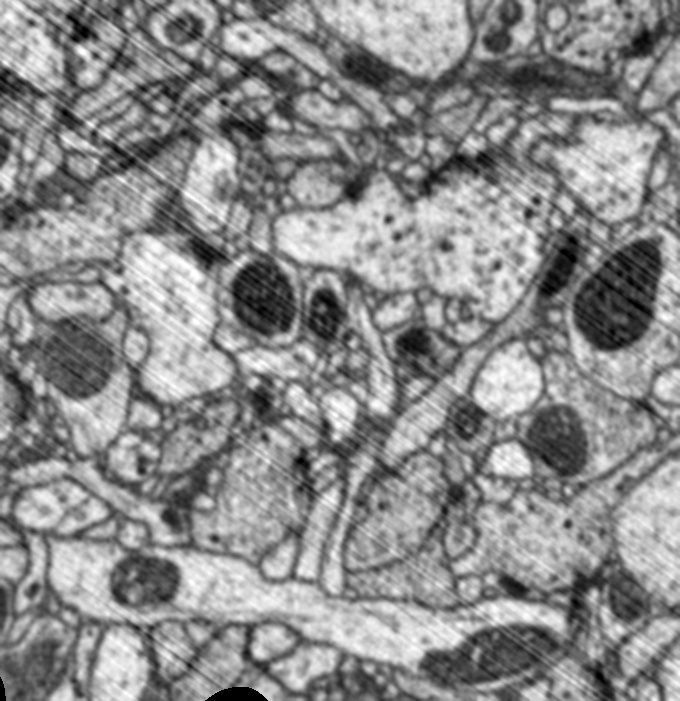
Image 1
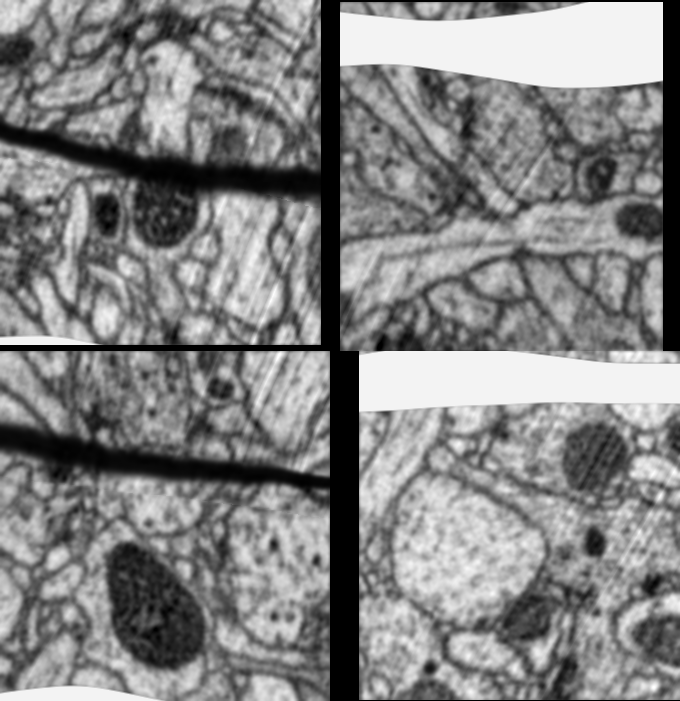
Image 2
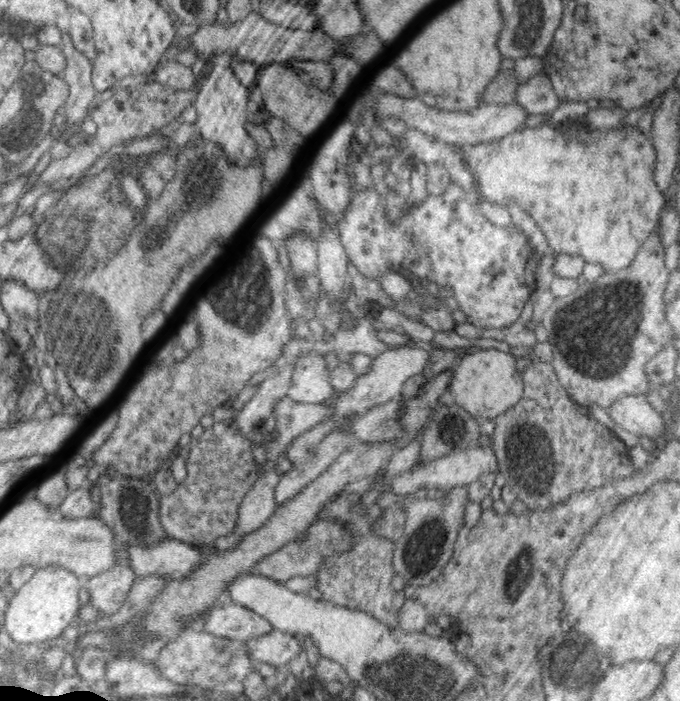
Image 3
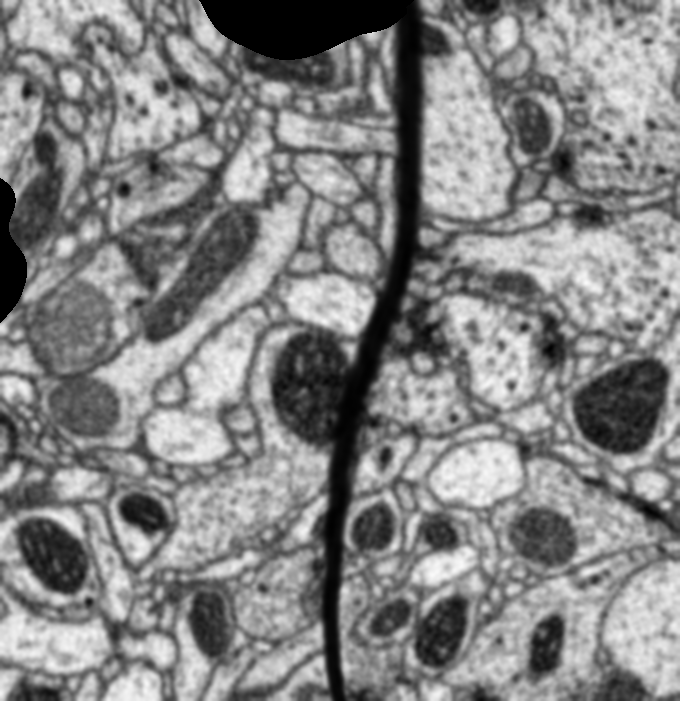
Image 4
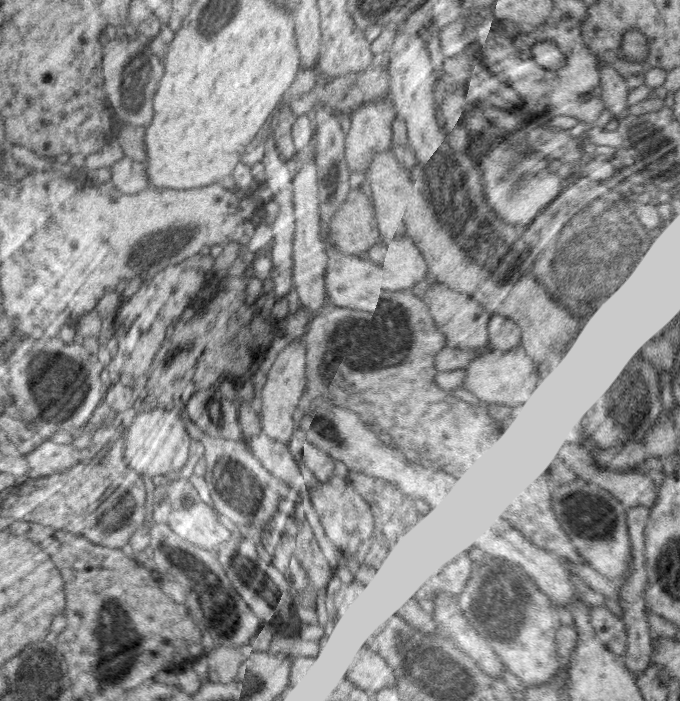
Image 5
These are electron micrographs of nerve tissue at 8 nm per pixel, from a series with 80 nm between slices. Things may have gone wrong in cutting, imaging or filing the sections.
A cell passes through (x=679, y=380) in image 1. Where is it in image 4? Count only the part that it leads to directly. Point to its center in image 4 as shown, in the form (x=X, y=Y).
(x=652, y=484)

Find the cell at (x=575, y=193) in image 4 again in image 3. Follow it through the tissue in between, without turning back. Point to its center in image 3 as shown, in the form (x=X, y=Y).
(x=539, y=95)

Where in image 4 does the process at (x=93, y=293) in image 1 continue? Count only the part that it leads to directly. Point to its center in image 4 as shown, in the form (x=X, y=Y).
(x=8, y=358)

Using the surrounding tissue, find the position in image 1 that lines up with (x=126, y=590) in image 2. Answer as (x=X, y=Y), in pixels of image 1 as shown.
(x=643, y=286)

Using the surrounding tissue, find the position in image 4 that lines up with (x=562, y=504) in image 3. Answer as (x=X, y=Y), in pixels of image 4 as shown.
(x=590, y=565)

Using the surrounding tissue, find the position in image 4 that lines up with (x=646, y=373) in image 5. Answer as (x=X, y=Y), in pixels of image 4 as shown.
(x=62, y=390)

